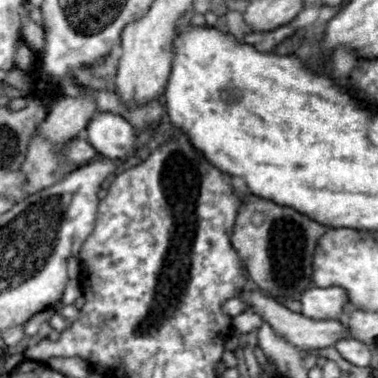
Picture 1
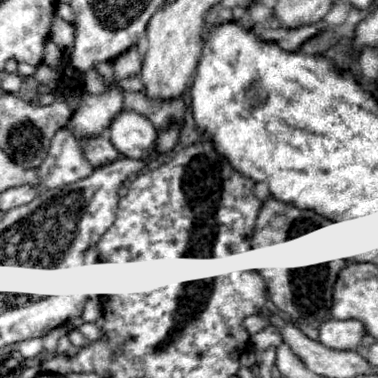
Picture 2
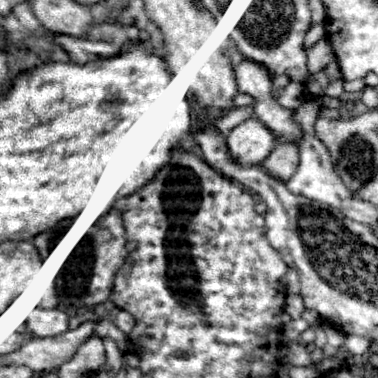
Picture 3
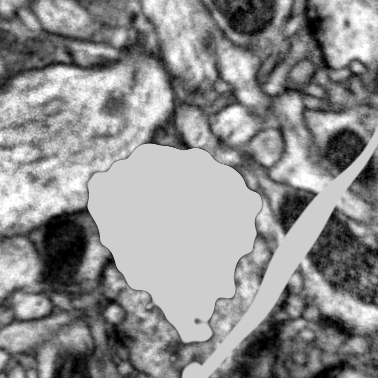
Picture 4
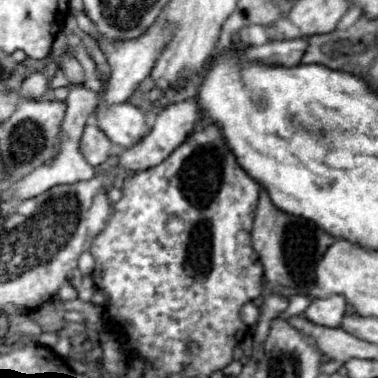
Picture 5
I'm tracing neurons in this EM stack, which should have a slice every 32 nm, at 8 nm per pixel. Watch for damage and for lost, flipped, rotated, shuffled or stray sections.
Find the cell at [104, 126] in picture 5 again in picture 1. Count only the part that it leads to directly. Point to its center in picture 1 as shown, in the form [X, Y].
[111, 135]

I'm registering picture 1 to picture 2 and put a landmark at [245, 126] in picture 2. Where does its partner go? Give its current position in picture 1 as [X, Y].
[221, 122]

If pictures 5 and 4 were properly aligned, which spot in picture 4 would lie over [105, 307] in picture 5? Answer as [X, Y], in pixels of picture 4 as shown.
[272, 323]

